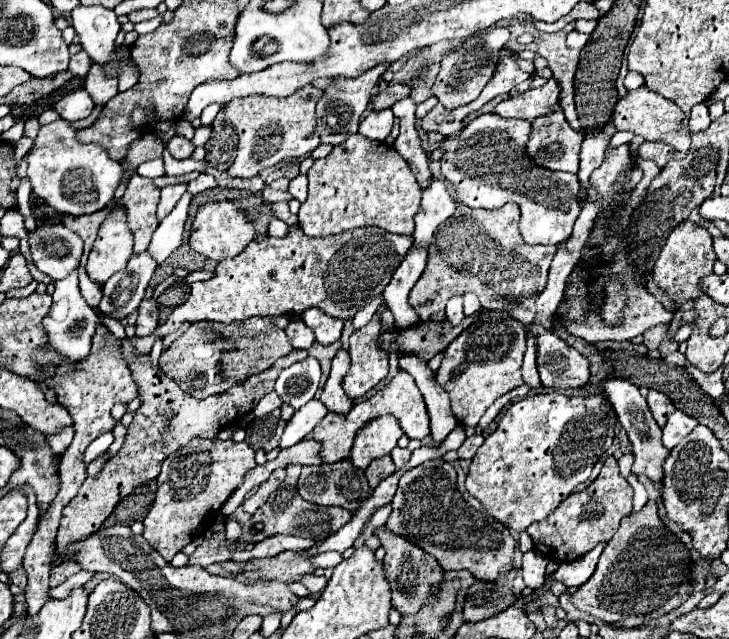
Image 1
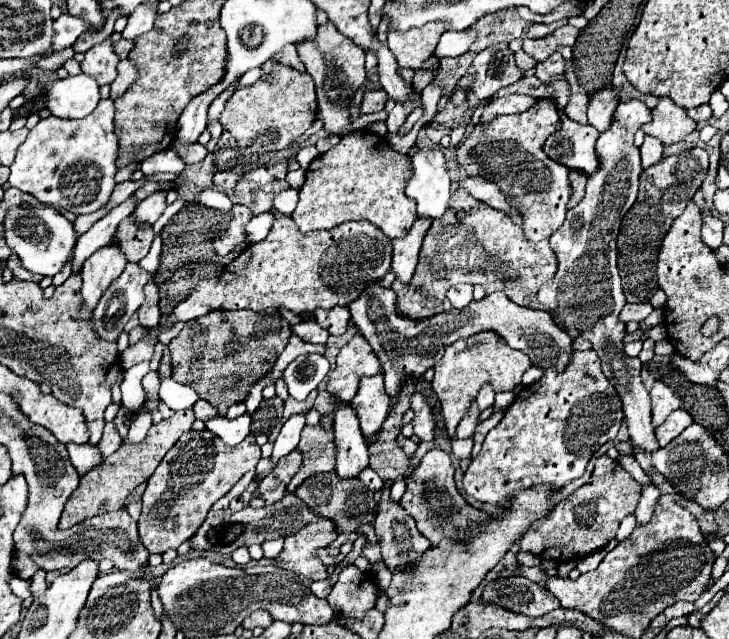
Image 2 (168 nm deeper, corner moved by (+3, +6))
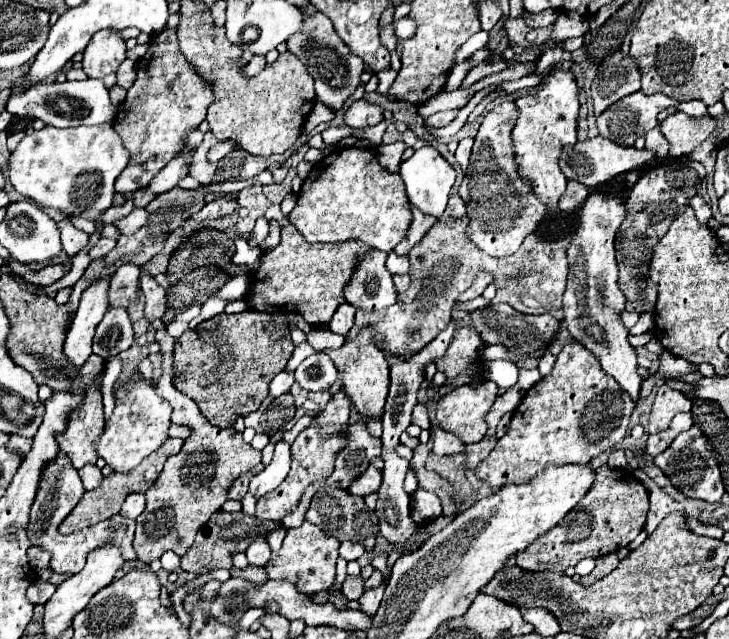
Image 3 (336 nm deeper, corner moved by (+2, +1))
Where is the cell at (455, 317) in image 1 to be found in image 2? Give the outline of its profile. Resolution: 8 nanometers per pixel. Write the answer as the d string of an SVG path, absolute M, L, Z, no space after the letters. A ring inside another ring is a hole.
M461 284L461 286L453 286L447 292L447 298L451 300L453 308L463 308L473 300L473 284Z

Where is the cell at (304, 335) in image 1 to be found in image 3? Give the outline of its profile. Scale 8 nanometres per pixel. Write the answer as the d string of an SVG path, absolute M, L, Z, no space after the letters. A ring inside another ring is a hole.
M314 327L308 335L306 335L308 343L316 349L316 351L324 351L324 349L338 349L344 345L344 339L342 335L336 335L332 333L330 329L326 327Z

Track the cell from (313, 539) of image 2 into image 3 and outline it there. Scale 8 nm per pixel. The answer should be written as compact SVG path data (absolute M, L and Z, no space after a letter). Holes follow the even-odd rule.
M304 521L300 527L288 529L280 551L272 553L270 561L266 563L268 577L270 579L288 579L306 595L314 595L318 591L328 591L334 583L338 547L340 547L338 539L330 537L328 533L322 533L322 529Z

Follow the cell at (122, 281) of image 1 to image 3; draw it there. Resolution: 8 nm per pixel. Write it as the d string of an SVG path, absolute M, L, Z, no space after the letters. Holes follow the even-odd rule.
M110 307L104 315L104 319L96 327L96 335L92 341L92 351L100 355L102 359L108 359L110 355L116 355L124 349L128 349L134 341L132 321L128 315L128 309L122 307Z

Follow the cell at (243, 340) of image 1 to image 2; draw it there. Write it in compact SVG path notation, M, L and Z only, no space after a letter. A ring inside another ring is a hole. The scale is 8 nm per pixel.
M213 310L201 318L185 322L179 336L169 342L173 380L191 386L199 398L215 406L219 416L225 416L229 406L243 402L257 378L273 368L289 338L291 326L279 310Z

